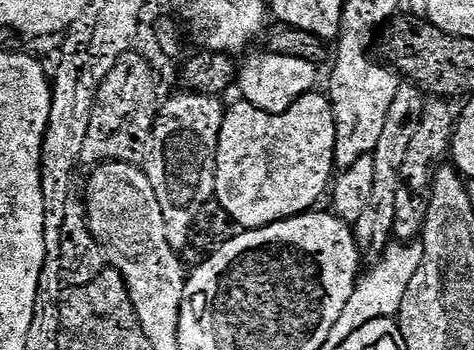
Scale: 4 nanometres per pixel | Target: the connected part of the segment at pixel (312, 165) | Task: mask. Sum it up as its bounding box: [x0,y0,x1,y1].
[213,91,336,229]

